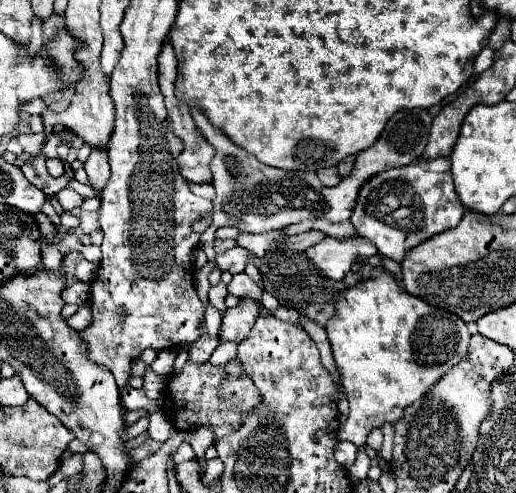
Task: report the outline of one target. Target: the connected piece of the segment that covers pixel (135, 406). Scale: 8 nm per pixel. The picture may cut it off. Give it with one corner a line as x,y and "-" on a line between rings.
131,386
121,388
119,394
121,394
121,406
125,410
141,410
141,408
145,408
151,414
161,411
163,405
161,400
150,400
145,396
143,390
135,390

